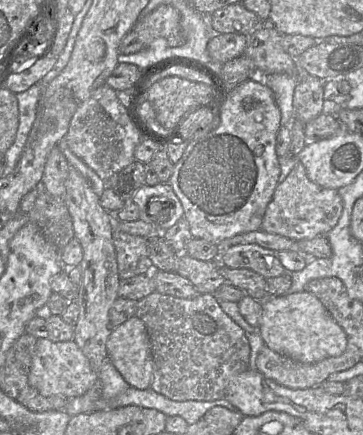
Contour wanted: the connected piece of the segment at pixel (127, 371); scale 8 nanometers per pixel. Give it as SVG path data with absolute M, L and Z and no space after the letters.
M134 315L112 329L106 343L107 354L125 381L137 389L151 387L153 359L144 322Z

